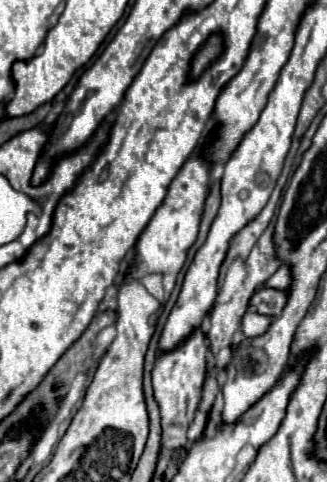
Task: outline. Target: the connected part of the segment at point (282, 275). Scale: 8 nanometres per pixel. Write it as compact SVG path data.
M282 266L282 268L278 268L278 272L272 276L272 278L268 278L260 288L274 288L274 290L284 290L286 286L290 284L290 270L286 268L286 266Z

